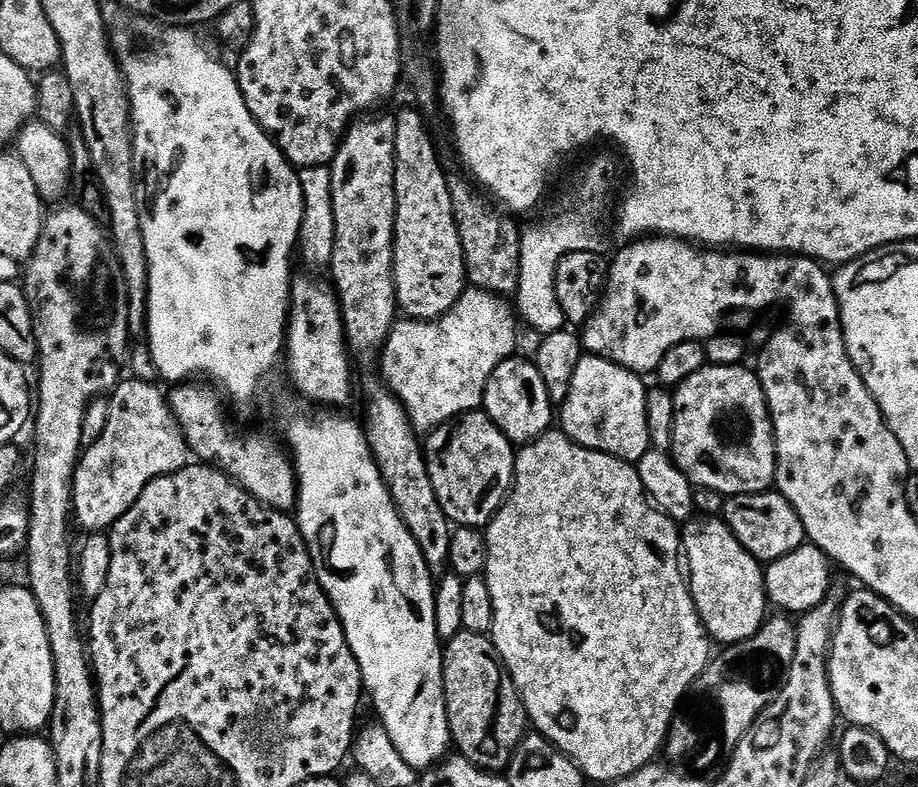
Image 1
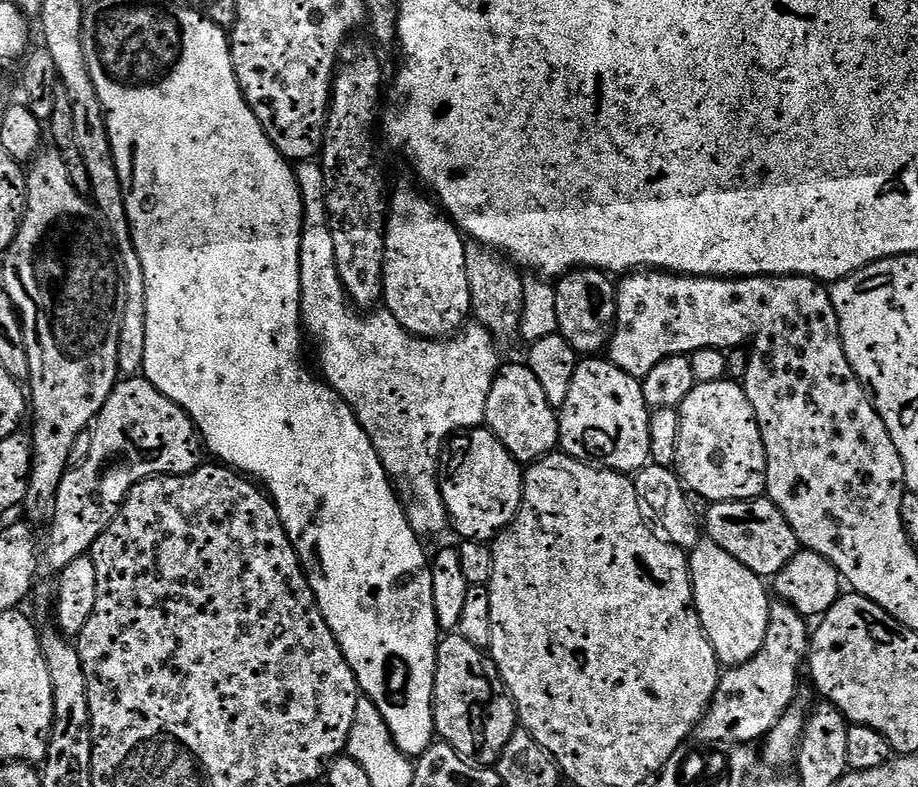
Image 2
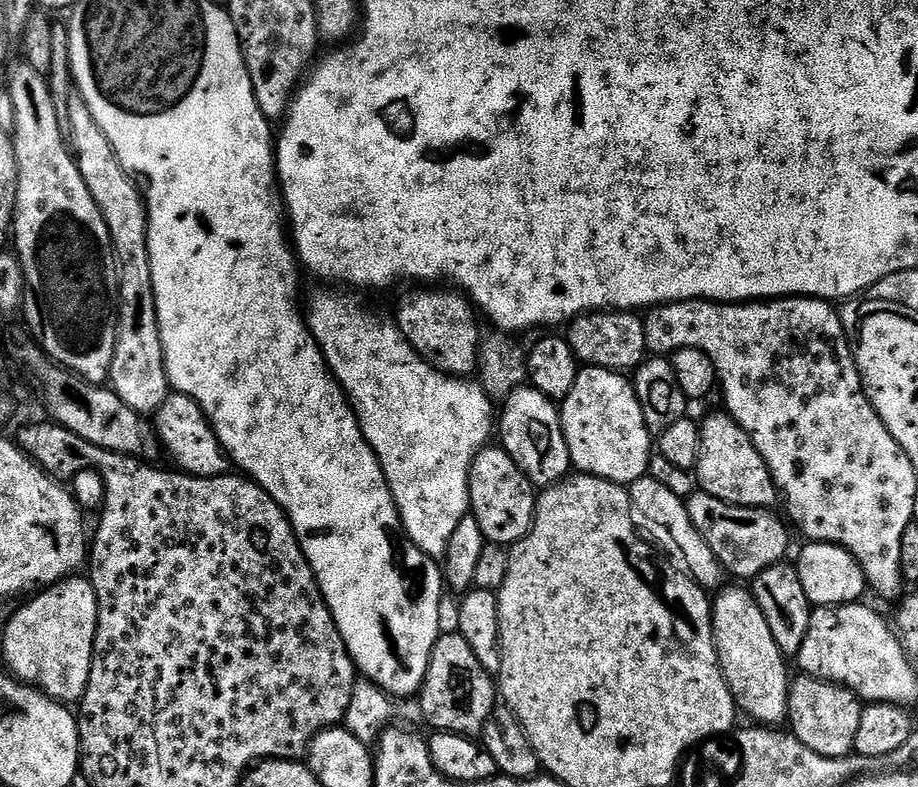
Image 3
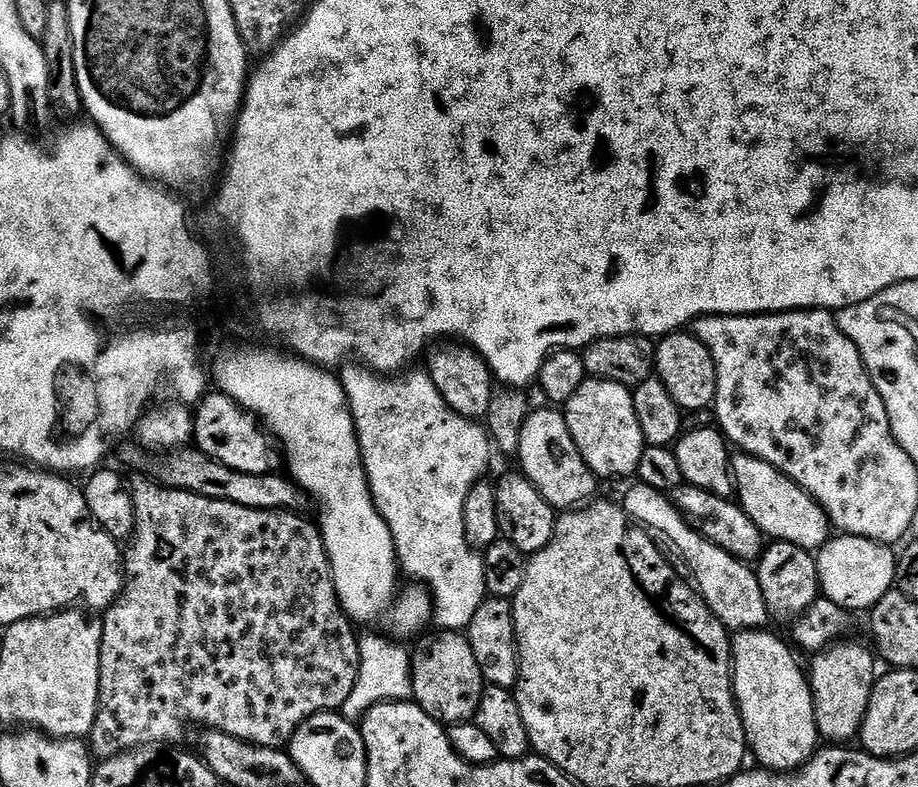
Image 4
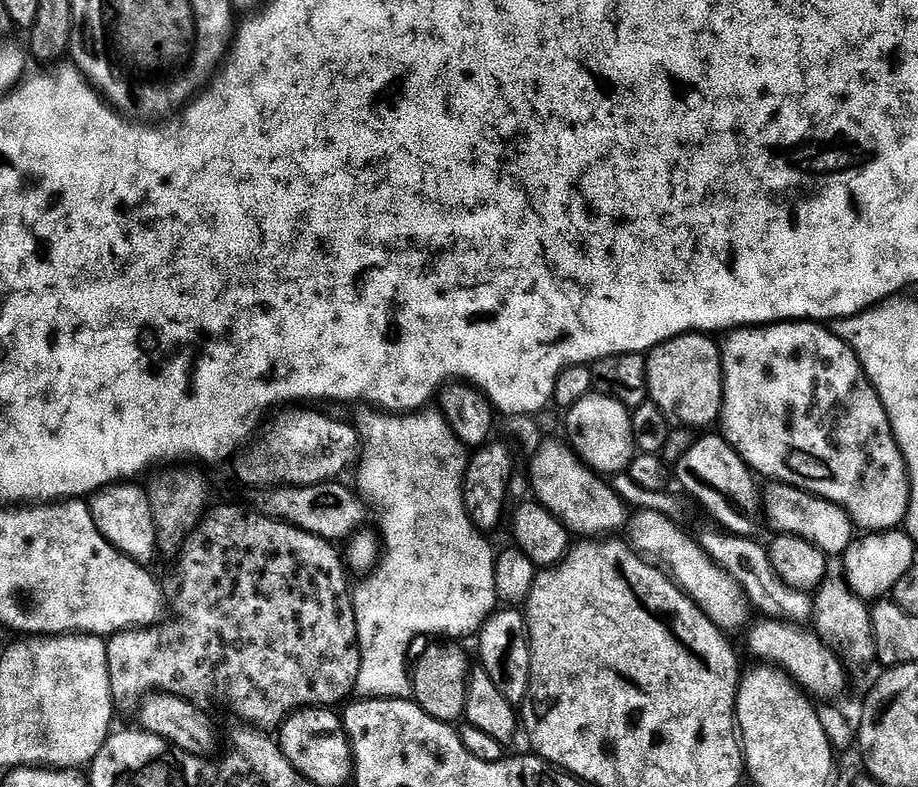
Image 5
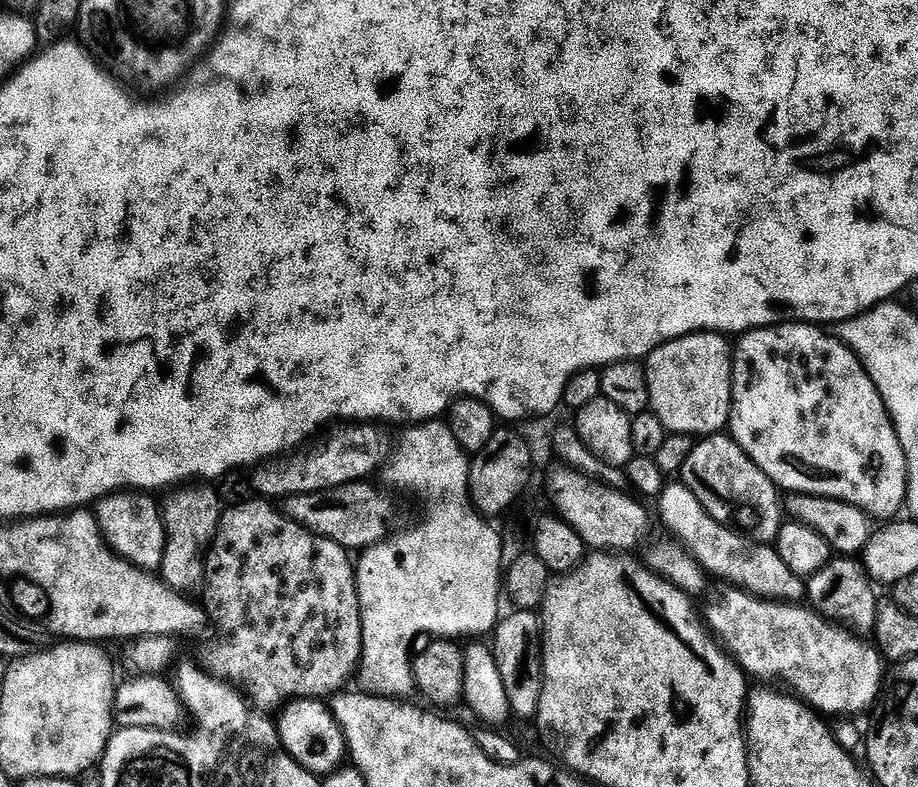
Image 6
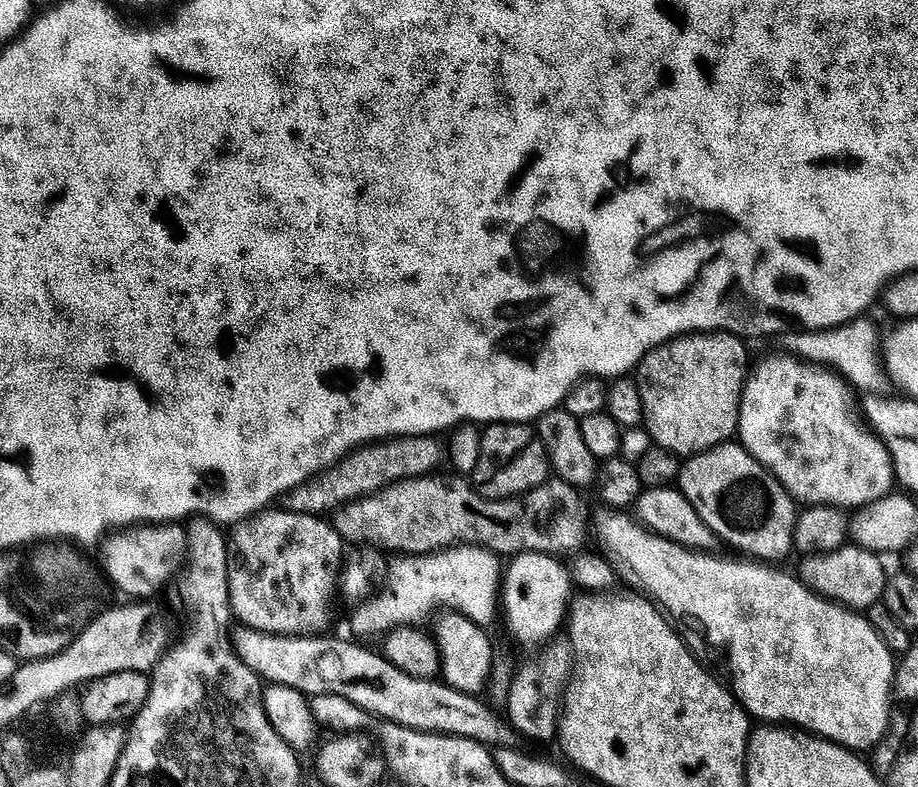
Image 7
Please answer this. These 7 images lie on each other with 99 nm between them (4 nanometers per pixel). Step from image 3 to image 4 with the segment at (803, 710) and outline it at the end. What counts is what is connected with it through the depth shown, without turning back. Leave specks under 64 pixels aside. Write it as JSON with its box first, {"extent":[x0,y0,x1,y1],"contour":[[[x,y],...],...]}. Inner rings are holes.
{"extent":[807,638,877,746],"contour":[[[849,638],[833,642],[822,652],[811,657],[812,669],[807,669],[808,685],[812,687],[814,718],[819,739],[840,746],[845,742],[855,741],[860,734],[860,727],[866,718],[870,706],[872,687],[877,682],[877,657],[873,649],[864,644],[855,644]]]}

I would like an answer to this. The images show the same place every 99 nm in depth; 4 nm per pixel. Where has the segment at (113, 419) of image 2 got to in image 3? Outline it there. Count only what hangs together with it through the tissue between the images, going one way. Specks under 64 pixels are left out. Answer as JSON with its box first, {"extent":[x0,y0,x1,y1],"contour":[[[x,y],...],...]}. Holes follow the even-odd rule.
{"extent":[154,392,230,477],"contour":[[[177,392],[171,393],[162,407],[156,410],[154,419],[155,435],[159,443],[161,440],[164,444],[179,471],[198,477],[216,477],[229,473],[230,460],[227,453],[213,431],[208,417],[190,397]]]}

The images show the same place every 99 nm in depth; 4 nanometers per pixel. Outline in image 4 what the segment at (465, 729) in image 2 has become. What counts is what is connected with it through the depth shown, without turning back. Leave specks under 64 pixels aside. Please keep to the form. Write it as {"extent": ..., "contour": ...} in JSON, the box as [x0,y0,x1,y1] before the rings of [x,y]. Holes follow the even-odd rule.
{"extent":[410,630,486,726],"contour":[[[436,630],[429,640],[420,644],[420,649],[410,656],[412,670],[412,700],[430,718],[440,721],[445,726],[463,724],[471,721],[479,710],[479,704],[483,700],[486,685],[482,670],[478,670],[478,658],[474,658],[474,650],[470,650],[470,642],[467,635],[460,630]]]}

